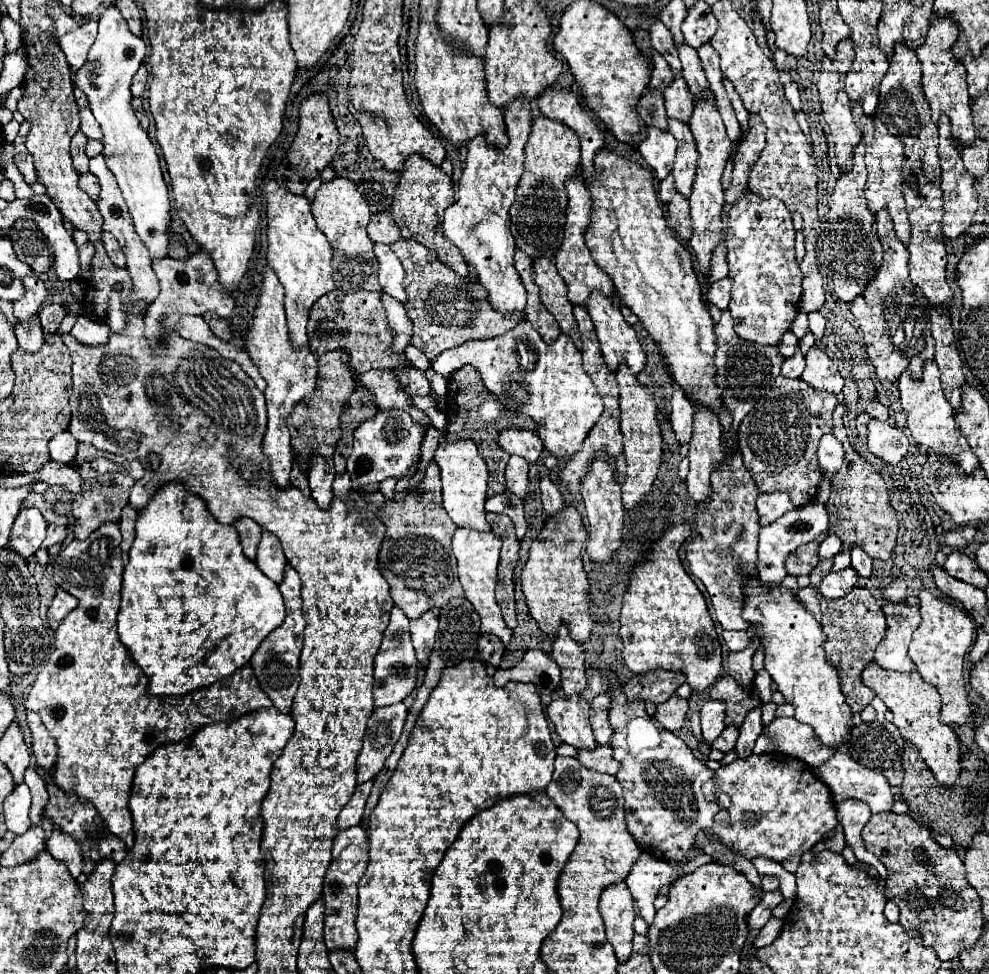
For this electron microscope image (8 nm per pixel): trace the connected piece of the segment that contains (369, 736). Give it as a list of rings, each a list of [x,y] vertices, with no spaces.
[[[396,703],[390,707],[374,709],[374,713],[368,719],[368,727],[362,741],[362,751],[356,761],[356,773],[358,783],[370,781],[378,775],[384,761],[392,753],[404,721],[406,721],[408,709],[404,703]]]

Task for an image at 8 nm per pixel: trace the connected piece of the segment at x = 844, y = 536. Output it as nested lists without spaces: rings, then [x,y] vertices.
[[[838,403],[833,411],[832,434],[843,444],[845,449],[844,465],[832,481],[832,491],[826,507],[830,507],[830,527],[828,535],[838,535],[846,547],[862,547],[872,559],[892,559],[896,547],[898,519],[888,499],[888,489],[884,479],[874,471],[874,467],[862,459],[849,443],[846,427],[843,423],[843,403]]]

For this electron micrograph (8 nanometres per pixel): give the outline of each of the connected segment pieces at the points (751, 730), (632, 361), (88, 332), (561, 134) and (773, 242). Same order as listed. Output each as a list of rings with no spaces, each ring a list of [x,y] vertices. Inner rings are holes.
[[[754,707],[754,709],[746,715],[746,719],[744,719],[742,727],[740,727],[740,737],[738,737],[738,741],[736,741],[736,753],[738,753],[738,757],[742,757],[742,759],[752,753],[752,747],[754,747],[756,739],[760,737],[762,729],[764,729],[760,717],[762,717],[762,707]]]
[[[594,291],[590,295],[590,301],[588,301],[588,313],[590,313],[592,323],[596,327],[598,341],[600,341],[600,351],[604,355],[604,361],[606,361],[608,369],[612,373],[616,373],[618,367],[620,367],[620,363],[626,363],[630,367],[632,375],[640,375],[644,371],[644,367],[646,367],[646,353],[642,349],[642,343],[640,343],[634,327],[624,321],[618,303],[614,303],[612,299],[600,295],[600,291]]]
[[[82,315],[82,317],[76,321],[76,325],[72,327],[70,335],[72,335],[78,343],[82,343],[82,345],[98,347],[103,346],[107,342],[109,332],[110,329],[107,324],[94,321],[94,319]]]
[[[538,115],[532,123],[530,139],[526,143],[524,173],[516,187],[516,203],[510,209],[512,235],[516,247],[532,261],[538,257],[554,257],[562,245],[562,231],[566,223],[566,189],[564,183],[580,173],[580,141],[566,125]]]
[[[746,193],[734,207],[728,211],[726,223],[726,247],[728,247],[728,267],[732,277],[732,303],[730,313],[734,319],[734,329],[738,337],[754,341],[760,345],[778,345],[784,331],[792,327],[792,321],[798,313],[798,303],[802,295],[802,271],[794,257],[794,227],[792,215],[780,199],[760,199],[752,193]]]

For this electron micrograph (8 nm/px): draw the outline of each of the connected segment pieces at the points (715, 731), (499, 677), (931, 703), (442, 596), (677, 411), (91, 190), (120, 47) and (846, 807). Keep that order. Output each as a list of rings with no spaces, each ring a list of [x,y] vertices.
[[[708,699],[702,709],[702,737],[712,743],[726,727],[726,701]]]
[[[530,649],[516,667],[496,669],[494,685],[504,687],[508,681],[534,683],[540,695],[550,695],[552,689],[560,683],[560,669],[544,651]]]
[[[870,663],[864,671],[862,671],[862,681],[866,687],[870,687],[884,703],[886,707],[894,713],[894,725],[900,729],[900,735],[914,743],[920,751],[922,761],[926,763],[926,767],[934,773],[936,781],[952,787],[956,783],[956,779],[962,773],[960,767],[960,743],[956,733],[952,731],[950,725],[944,725],[940,721],[940,695],[936,687],[930,687],[920,675],[918,671],[912,673],[894,673],[888,669],[882,669],[876,663]]]
[[[434,461],[428,465],[420,487],[420,499],[408,495],[398,505],[386,501],[386,505],[378,509],[378,515],[386,527],[386,537],[378,557],[380,573],[390,585],[390,597],[408,619],[418,619],[426,611],[444,607],[452,597],[464,595],[456,573],[456,557],[450,549],[450,541],[458,525],[442,507],[440,469]]]
[[[674,387],[670,399],[670,423],[680,445],[688,443],[692,435],[692,405],[682,387]]]
[[[92,173],[80,175],[80,189],[84,189],[84,191],[94,199],[94,201],[98,201],[100,187],[98,187],[98,179],[96,179]]]
[[[108,5],[98,19],[98,37],[88,51],[86,63],[72,75],[76,87],[80,87],[88,101],[90,111],[104,133],[104,157],[108,169],[116,175],[118,187],[122,189],[124,201],[130,209],[134,227],[144,247],[150,251],[150,259],[158,261],[168,257],[168,241],[170,241],[170,199],[168,187],[162,177],[160,159],[156,155],[156,147],[150,141],[148,133],[138,125],[134,109],[130,105],[130,81],[138,71],[142,59],[146,55],[144,41],[130,33],[126,19],[118,11],[116,5]]]
[[[844,799],[842,803],[836,805],[836,813],[838,813],[838,821],[844,827],[844,835],[846,835],[846,845],[852,847],[854,855],[858,857],[858,861],[870,861],[870,865],[878,863],[876,855],[868,853],[868,849],[864,847],[862,841],[862,829],[868,823],[872,811],[866,803],[858,801],[858,799]]]

